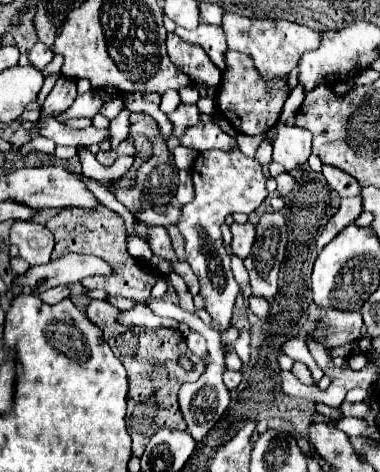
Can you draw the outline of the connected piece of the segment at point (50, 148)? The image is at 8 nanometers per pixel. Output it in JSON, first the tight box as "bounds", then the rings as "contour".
{"bounds":[20,136,56,154],"contour":[[[36,136],[32,142],[28,142],[26,146],[20,148],[20,154],[28,154],[30,150],[40,150],[48,154],[53,154],[56,148],[56,144],[52,144],[48,138],[42,138],[42,136]]]}

